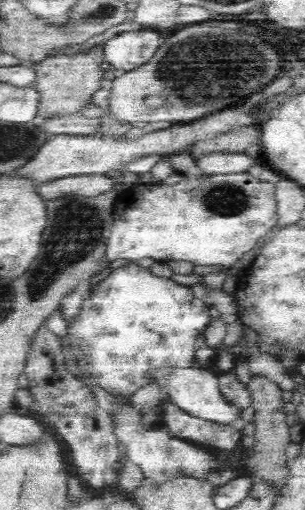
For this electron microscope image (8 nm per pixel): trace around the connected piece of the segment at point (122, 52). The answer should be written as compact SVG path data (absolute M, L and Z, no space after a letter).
M145 29L116 33L115 37L104 43L104 61L121 71L137 69L153 59L163 36Z

